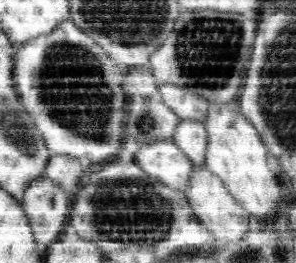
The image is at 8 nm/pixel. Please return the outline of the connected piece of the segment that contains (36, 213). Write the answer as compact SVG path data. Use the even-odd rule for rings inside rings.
M42 176L24 191L21 205L26 210L36 240L42 244L52 244L66 228L72 204L74 202L68 192L56 188L52 180Z

